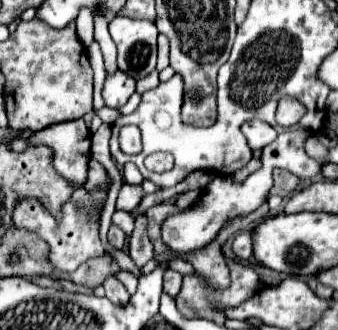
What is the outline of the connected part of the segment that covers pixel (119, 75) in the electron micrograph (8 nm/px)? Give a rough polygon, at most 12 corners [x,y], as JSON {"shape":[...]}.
{"shape":[[116,69],[106,77],[102,97],[118,109],[136,91],[136,81]]}

